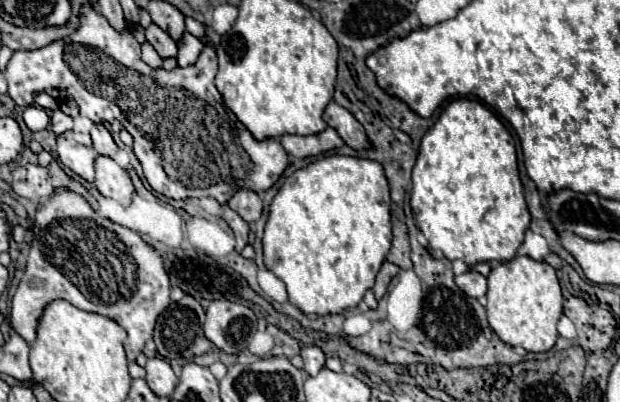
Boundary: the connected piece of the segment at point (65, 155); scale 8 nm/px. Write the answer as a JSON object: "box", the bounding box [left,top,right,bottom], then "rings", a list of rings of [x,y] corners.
{"box":[58,132,96,182],"rings":[[[64,132],[64,136],[58,136],[58,156],[64,166],[68,166],[74,174],[84,178],[86,182],[94,182],[94,160],[96,150],[92,146],[90,134],[80,132]]]}

